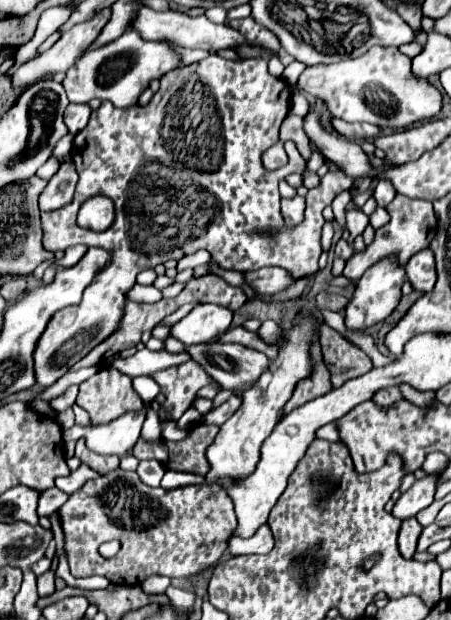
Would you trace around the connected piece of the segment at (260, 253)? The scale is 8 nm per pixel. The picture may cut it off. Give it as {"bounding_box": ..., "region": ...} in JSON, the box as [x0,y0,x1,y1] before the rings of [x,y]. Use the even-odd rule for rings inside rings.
{"bounding_box":[33,55,353,387],"region":[[[211,55],[199,63],[191,63],[189,67],[177,67],[173,69],[171,73],[165,73],[161,77],[161,87],[159,91],[153,95],[153,99],[147,103],[147,105],[131,105],[131,109],[115,109],[115,105],[111,105],[109,101],[103,101],[99,109],[95,109],[91,113],[91,119],[87,123],[87,127],[75,135],[75,145],[73,145],[73,161],[75,161],[75,167],[77,167],[77,173],[79,173],[79,181],[77,181],[77,189],[75,189],[75,197],[69,205],[65,205],[63,209],[55,209],[51,213],[41,213],[41,221],[43,221],[43,245],[45,249],[49,251],[65,251],[67,247],[75,245],[75,243],[83,243],[87,247],[103,247],[103,249],[109,249],[113,251],[113,259],[111,263],[95,277],[95,281],[87,287],[87,291],[83,293],[83,299],[79,305],[75,307],[65,307],[61,309],[59,313],[55,313],[55,317],[51,317],[51,321],[47,323],[47,329],[43,331],[43,335],[39,337],[37,341],[37,347],[35,347],[35,353],[33,353],[33,361],[35,361],[35,379],[37,379],[37,385],[45,387],[45,385],[51,385],[55,383],[59,377],[63,377],[79,359],[83,359],[97,343],[101,343],[103,339],[107,339],[119,325],[121,317],[123,317],[123,305],[125,305],[125,293],[135,285],[135,277],[139,275],[139,271],[143,269],[149,269],[149,267],[155,267],[159,263],[165,263],[167,259],[181,259],[183,255],[191,255],[199,249],[207,249],[213,259],[219,263],[219,267],[223,269],[233,269],[233,271],[255,271],[255,269],[261,269],[261,267],[267,267],[267,265],[277,265],[277,267],[283,267],[287,269],[293,277],[301,279],[305,275],[311,275],[319,269],[317,261],[321,257],[321,229],[323,229],[323,210],[329,206],[337,196],[337,193],[341,193],[343,189],[351,189],[351,183],[353,179],[343,175],[343,171],[339,173],[327,173],[323,179],[321,179],[321,185],[315,187],[315,189],[309,189],[307,193],[306,209],[305,209],[305,221],[301,225],[297,225],[297,229],[293,231],[275,231],[269,235],[271,229],[281,229],[283,227],[283,217],[280,208],[280,193],[279,193],[279,181],[285,179],[289,173],[303,173],[305,169],[305,159],[301,157],[301,153],[297,151],[297,145],[293,141],[285,141],[285,151],[289,155],[289,163],[277,171],[267,171],[263,169],[261,165],[261,153],[265,149],[269,149],[271,145],[275,145],[279,141],[279,127],[283,123],[283,119],[289,115],[289,109],[291,109],[291,87],[289,83],[283,79],[283,77],[273,77],[269,71],[267,71],[267,63],[265,59],[237,59],[237,61],[229,61],[229,59],[221,59],[217,55]],[[93,195],[105,195],[109,197],[113,203],[115,203],[115,221],[109,229],[105,231],[91,231],[91,229],[83,229],[77,225],[77,211],[81,207],[81,201],[87,201],[89,197]]]}

